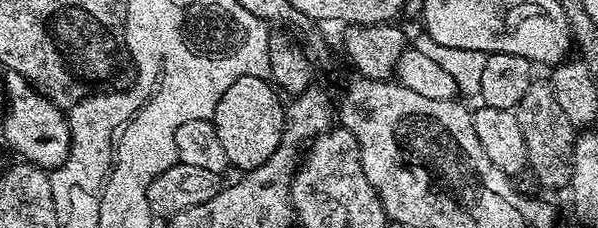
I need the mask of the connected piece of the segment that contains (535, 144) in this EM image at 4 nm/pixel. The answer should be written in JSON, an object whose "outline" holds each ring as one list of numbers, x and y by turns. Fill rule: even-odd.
{"outline":[[540,79,533,80,530,91,522,95,514,112,522,127,522,139,526,139,528,168,536,172,545,190,556,189,559,185,567,186,572,176,572,150,578,130,570,123,570,119,566,119,562,107,558,107,558,99,554,99,551,84,544,82,543,85]]}

